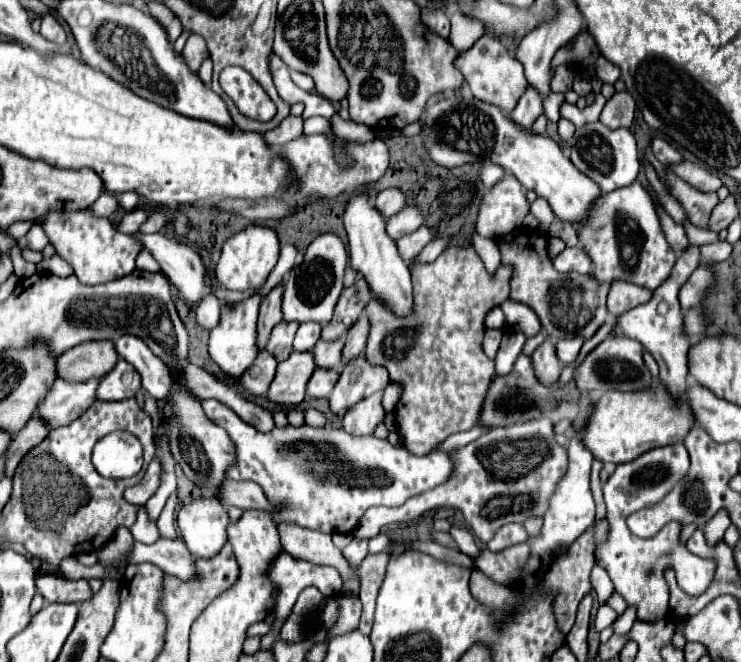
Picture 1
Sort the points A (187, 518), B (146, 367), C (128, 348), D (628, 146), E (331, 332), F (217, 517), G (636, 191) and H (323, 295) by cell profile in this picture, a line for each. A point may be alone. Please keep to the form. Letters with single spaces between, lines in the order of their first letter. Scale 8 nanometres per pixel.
A F
B C
D
E
G
H

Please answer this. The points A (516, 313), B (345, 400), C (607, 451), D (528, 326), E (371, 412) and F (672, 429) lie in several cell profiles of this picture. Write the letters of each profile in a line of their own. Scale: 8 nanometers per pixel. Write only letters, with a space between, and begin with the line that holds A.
A D
B
C F
E

